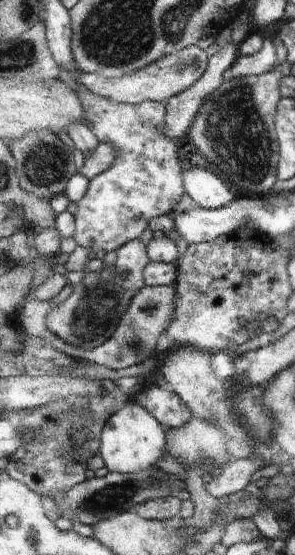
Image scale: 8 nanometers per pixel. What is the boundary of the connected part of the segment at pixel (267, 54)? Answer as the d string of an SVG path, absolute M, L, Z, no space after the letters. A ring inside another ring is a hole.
M263 38L263 44L260 51L249 56L238 54L236 61L225 71L224 79L260 75L274 69L276 66L277 49L272 44L271 38Z

